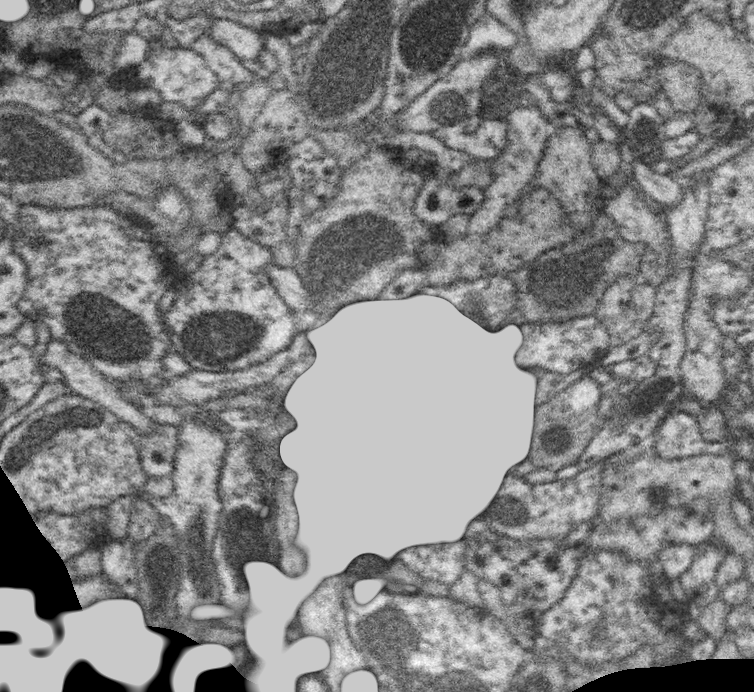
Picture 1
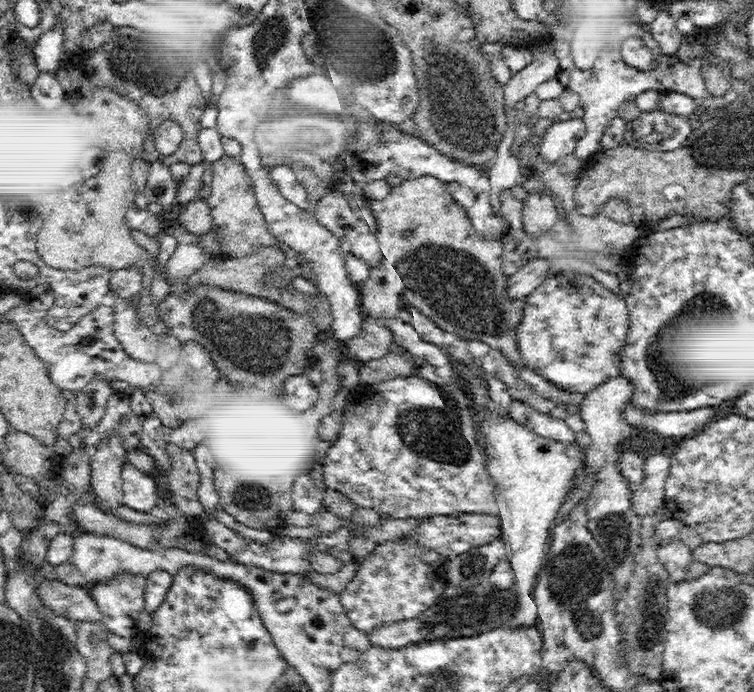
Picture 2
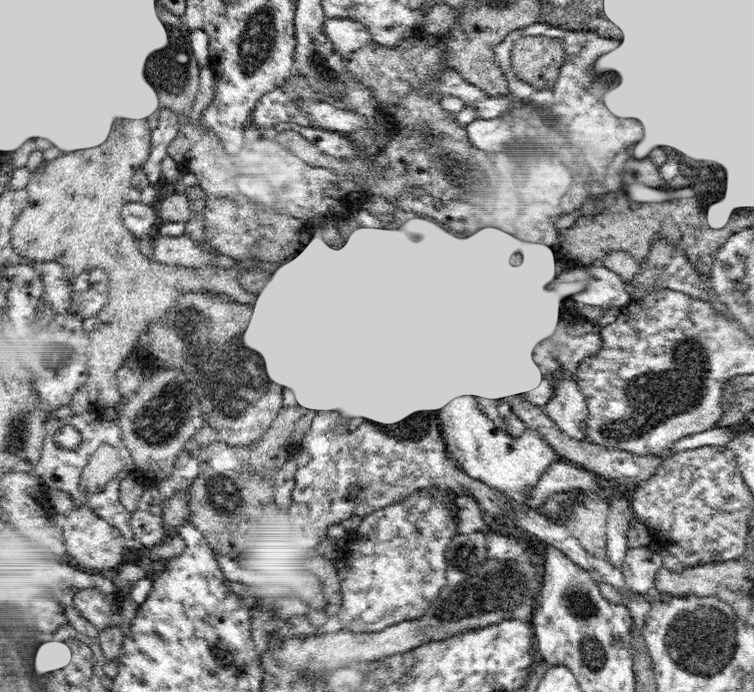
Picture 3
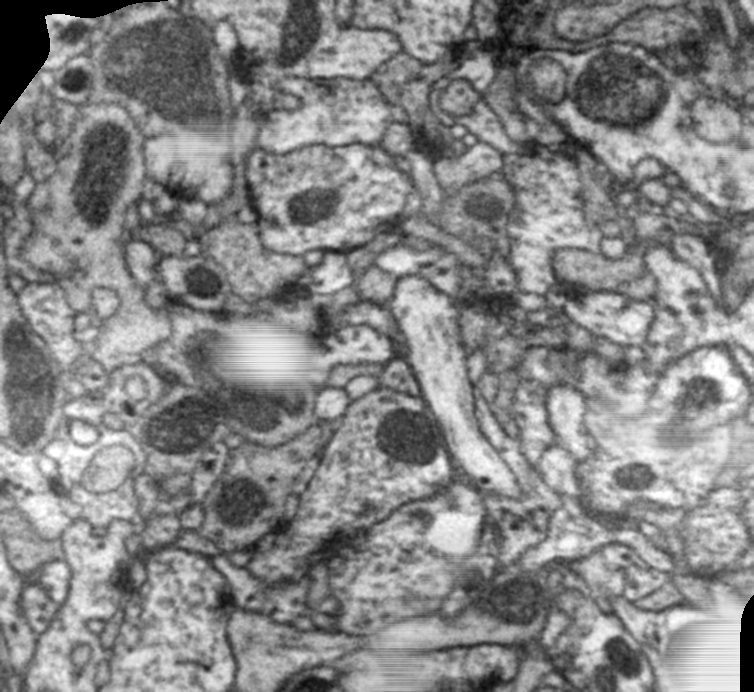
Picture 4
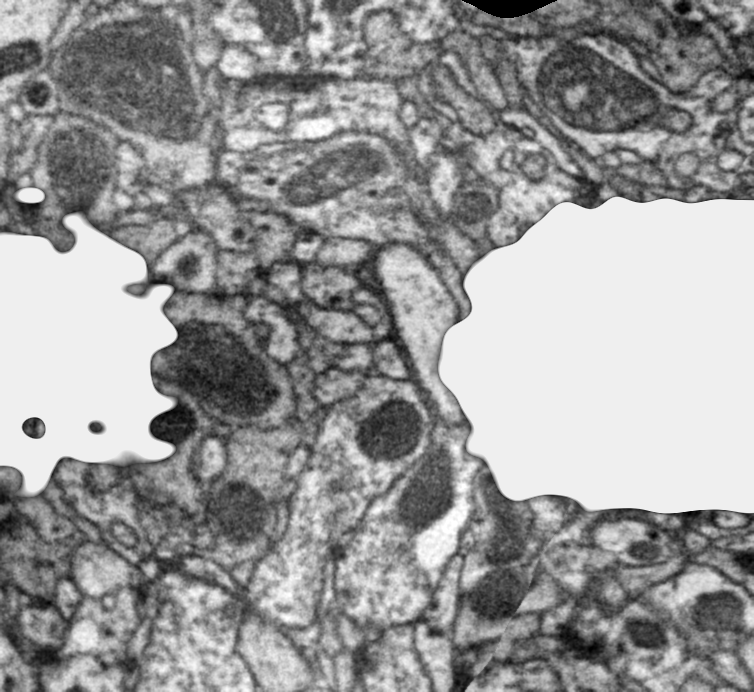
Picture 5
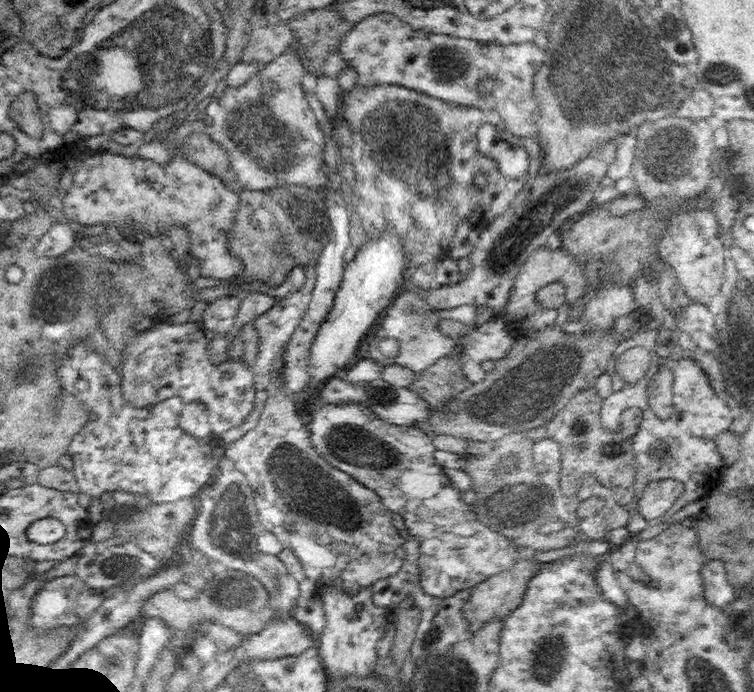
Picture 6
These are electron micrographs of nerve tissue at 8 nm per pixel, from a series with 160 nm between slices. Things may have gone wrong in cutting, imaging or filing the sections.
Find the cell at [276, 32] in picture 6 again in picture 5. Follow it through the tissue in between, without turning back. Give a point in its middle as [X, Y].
[482, 75]

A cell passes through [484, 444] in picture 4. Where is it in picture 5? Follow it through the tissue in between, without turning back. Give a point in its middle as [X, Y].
[426, 315]

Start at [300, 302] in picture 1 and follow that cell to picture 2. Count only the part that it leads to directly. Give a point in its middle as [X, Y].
[522, 284]

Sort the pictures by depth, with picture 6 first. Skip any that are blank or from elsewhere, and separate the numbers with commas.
6, 5, 4, 3, 2, 1

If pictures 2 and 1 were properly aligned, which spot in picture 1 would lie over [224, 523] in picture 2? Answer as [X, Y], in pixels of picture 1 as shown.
[593, 467]

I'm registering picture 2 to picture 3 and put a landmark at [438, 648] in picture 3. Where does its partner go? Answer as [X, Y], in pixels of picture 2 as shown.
[434, 654]

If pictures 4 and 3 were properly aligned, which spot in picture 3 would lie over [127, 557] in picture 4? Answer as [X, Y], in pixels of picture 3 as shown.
[123, 561]

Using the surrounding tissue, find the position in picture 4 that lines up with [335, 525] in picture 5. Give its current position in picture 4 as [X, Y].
[342, 521]

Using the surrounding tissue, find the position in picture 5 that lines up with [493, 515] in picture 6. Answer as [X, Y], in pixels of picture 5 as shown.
[264, 532]

